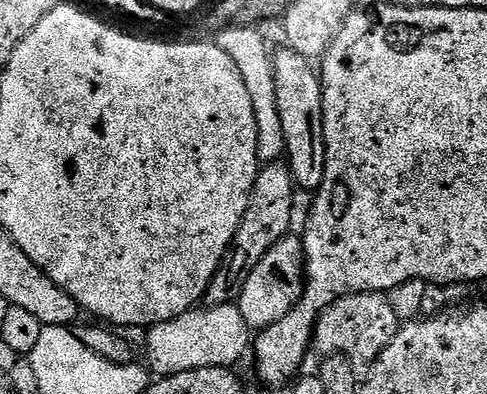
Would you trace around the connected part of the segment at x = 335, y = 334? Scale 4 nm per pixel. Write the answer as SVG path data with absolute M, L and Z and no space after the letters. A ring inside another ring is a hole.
M352 293L349 297L339 297L332 306L324 310L320 315L320 320L316 322L314 334L315 352L320 352L321 358L332 357L336 354L347 354L348 346L354 350L378 358L382 351L394 339L394 335L400 332L402 322L394 313L394 307L389 303L387 296L382 293Z

